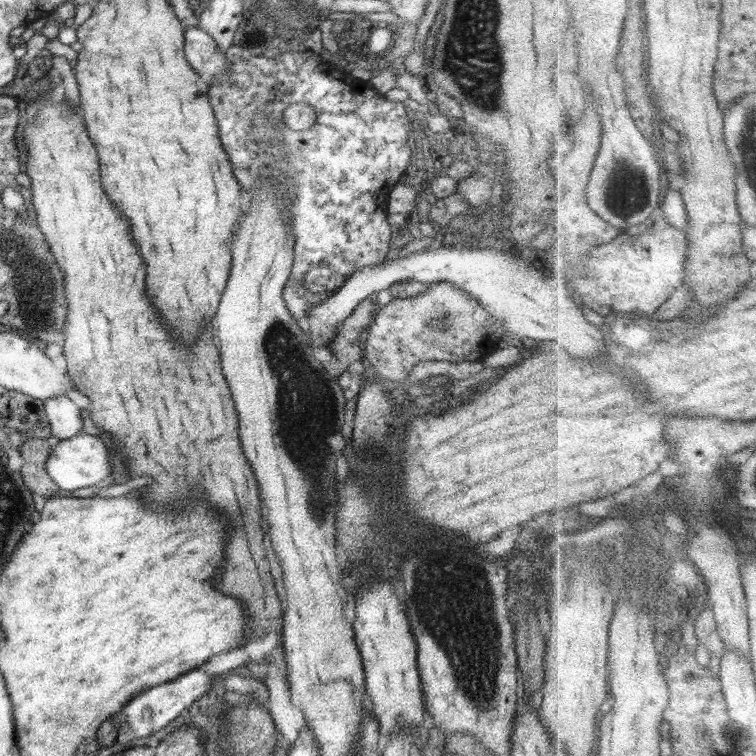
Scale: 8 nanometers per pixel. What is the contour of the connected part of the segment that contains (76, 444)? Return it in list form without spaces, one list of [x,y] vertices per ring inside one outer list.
[[[78,431],[78,434],[66,440],[55,441],[53,452],[50,452],[46,460],[45,469],[60,489],[74,491],[107,482],[110,478],[109,459],[110,448],[108,443],[104,443],[102,437]]]

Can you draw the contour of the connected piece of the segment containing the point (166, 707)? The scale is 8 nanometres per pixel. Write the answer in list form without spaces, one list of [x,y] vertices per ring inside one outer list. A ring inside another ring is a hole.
[[[194,670],[190,673],[183,674],[179,678],[146,689],[141,694],[134,697],[128,704],[122,707],[122,710],[108,720],[102,722],[102,726],[97,731],[95,743],[102,744],[105,748],[114,746],[114,744],[123,744],[125,741],[135,742],[139,740],[144,742],[151,734],[160,731],[172,720],[182,714],[192,702],[204,696],[212,686],[212,681],[216,674],[208,674],[206,671]]]

